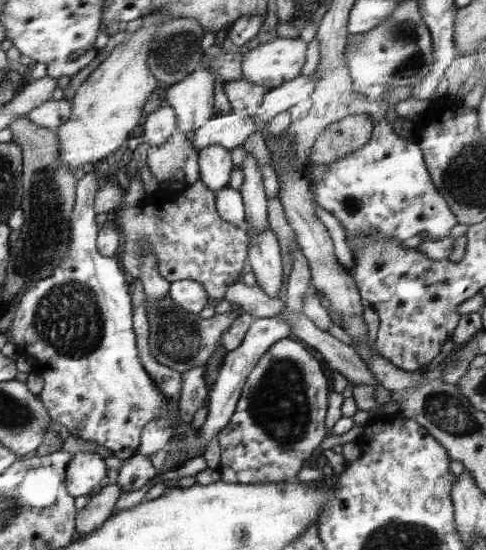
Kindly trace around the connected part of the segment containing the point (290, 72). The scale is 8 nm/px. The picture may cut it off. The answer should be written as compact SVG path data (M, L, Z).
M277 37L243 54L242 80L266 88L279 87L302 74L306 58L306 41Z

